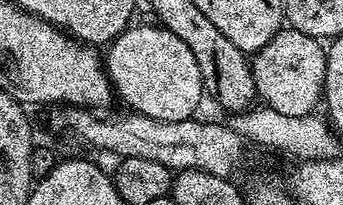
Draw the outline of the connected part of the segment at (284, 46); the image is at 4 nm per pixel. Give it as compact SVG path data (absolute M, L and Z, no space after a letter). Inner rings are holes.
M280 29L260 51L254 52L251 59L251 72L255 82L256 96L266 106L277 109L277 113L285 113L285 117L309 115L316 110L315 106L318 103L320 106L325 95L323 83L327 79L327 52L320 40L309 37L300 31Z

